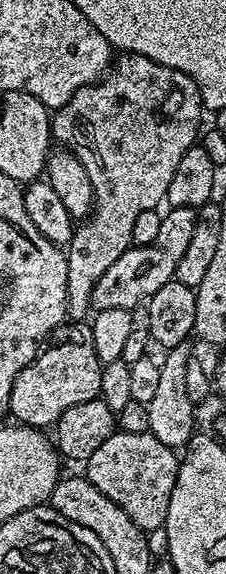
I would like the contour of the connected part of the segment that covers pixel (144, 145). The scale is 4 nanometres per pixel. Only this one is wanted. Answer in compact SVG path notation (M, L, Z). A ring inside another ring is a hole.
M131 53L121 54L101 79L78 89L66 105L55 108L51 116L52 138L77 155L88 168L94 196L92 214L73 230L72 240L66 248L66 305L68 315L76 318L73 320L83 320L80 318L89 314L98 277L102 277L102 273L106 273L106 269L110 269L110 265L114 265L114 261L118 261L118 257L122 257L122 253L133 246L135 219L142 213L157 210L161 206L159 203L167 200L174 169L178 169L182 153L186 153L197 142L202 131L200 118L203 115L206 115L206 108L198 93L198 85L194 85L186 73L158 65L158 61L150 61L150 57ZM131 159L140 163L140 171L103 171L100 168L124 167Z

